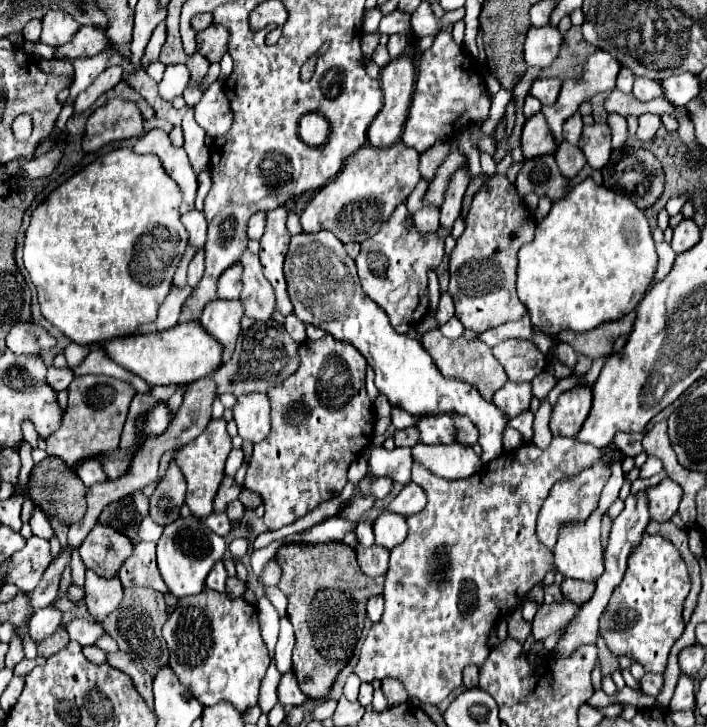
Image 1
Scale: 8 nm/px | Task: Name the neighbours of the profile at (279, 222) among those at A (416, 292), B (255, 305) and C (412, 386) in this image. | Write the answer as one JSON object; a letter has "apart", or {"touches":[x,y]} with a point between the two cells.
{"A":"apart","B":{"touches":[267,280]},"C":{"touches":[284,276]}}

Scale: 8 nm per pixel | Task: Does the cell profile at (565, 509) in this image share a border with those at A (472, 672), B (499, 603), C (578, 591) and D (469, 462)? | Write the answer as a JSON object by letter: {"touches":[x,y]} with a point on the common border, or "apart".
{"A":"apart","B":{"touches":[547,497]},"C":"apart","D":"apart"}

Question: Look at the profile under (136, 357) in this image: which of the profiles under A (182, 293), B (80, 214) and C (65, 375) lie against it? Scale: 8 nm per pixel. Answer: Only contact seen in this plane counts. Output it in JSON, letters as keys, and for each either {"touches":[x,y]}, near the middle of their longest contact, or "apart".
{"A":{"touches":[158,330]},"B":{"touches":[117,336]},"C":"apart"}

